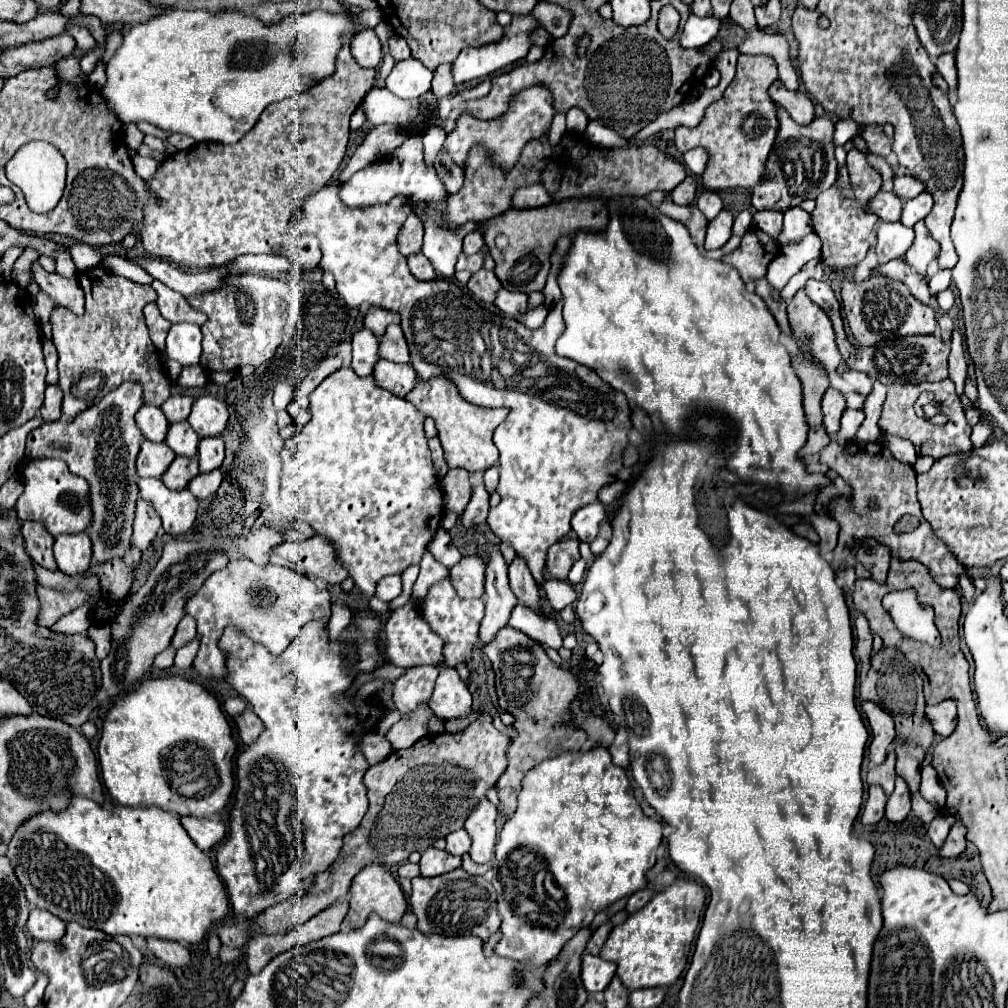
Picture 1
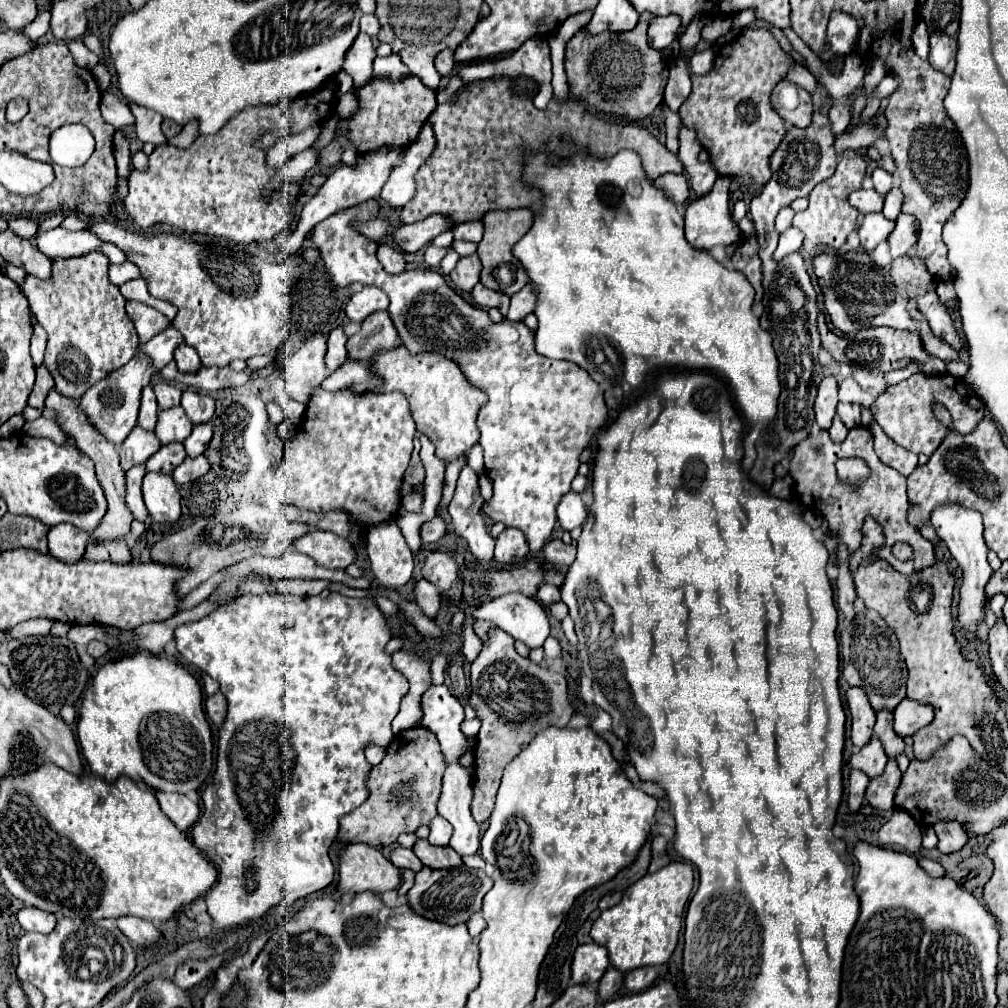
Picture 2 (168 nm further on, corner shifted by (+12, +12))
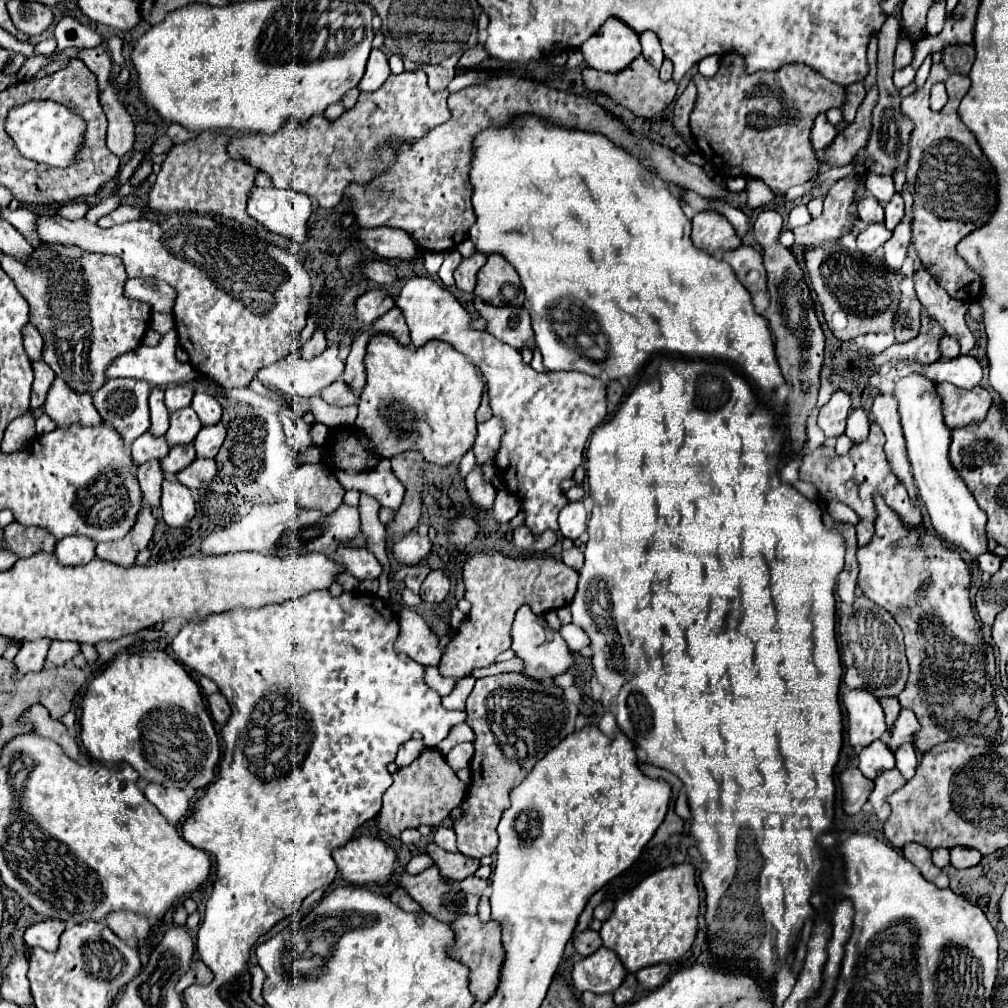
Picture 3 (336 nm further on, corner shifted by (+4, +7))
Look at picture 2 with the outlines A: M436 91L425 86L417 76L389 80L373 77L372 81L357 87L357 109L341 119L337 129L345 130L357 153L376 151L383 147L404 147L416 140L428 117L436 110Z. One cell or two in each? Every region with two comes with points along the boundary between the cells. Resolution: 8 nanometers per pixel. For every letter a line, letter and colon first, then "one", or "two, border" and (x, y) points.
A: one

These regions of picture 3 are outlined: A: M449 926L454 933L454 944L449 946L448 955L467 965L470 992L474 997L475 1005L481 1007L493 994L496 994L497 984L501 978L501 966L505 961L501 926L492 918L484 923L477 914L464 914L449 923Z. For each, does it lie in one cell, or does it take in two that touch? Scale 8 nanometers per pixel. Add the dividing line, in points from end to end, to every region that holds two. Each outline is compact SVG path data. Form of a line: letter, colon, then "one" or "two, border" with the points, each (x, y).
A: one

